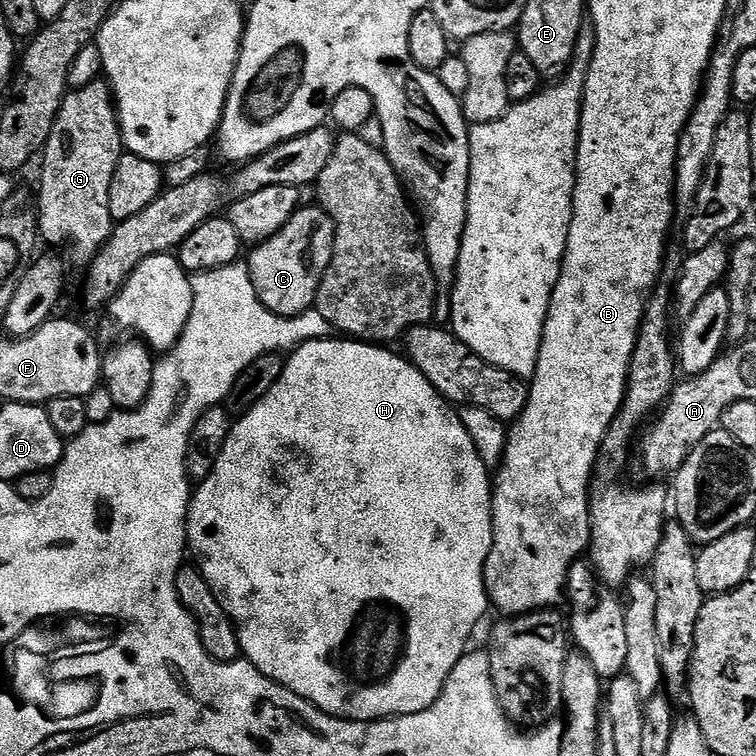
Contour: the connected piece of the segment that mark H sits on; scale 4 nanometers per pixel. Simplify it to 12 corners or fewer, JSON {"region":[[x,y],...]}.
{"region":[[310,340],[187,551],[243,659],[426,710],[490,601],[490,469],[403,355]]}

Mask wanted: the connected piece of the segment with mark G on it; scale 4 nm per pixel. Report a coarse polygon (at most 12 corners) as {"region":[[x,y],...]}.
{"region":[[107,79],[64,97],[42,153],[38,236],[108,241],[126,149]]}

